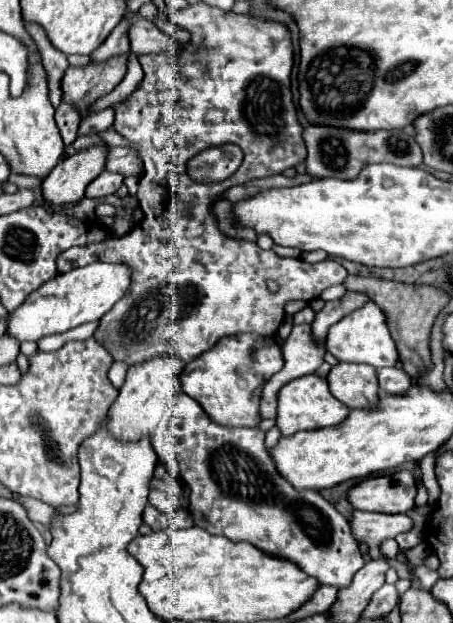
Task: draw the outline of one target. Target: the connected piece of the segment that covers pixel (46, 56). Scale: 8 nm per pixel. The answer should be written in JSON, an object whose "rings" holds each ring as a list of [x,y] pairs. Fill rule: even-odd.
{"rings":[[[25,22],[28,33],[35,41],[41,54],[42,63],[47,73],[49,99],[54,108],[57,108],[62,102],[63,92],[61,91],[61,79],[69,67],[67,56],[59,52],[48,37],[45,36],[44,29],[35,23]]]}

